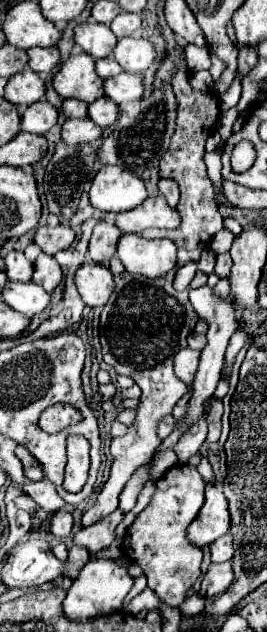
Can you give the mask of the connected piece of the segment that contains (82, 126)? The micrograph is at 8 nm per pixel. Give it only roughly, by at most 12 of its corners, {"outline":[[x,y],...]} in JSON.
{"outline":[[88,117],[66,119],[62,141],[68,145],[92,143],[102,135]]}

